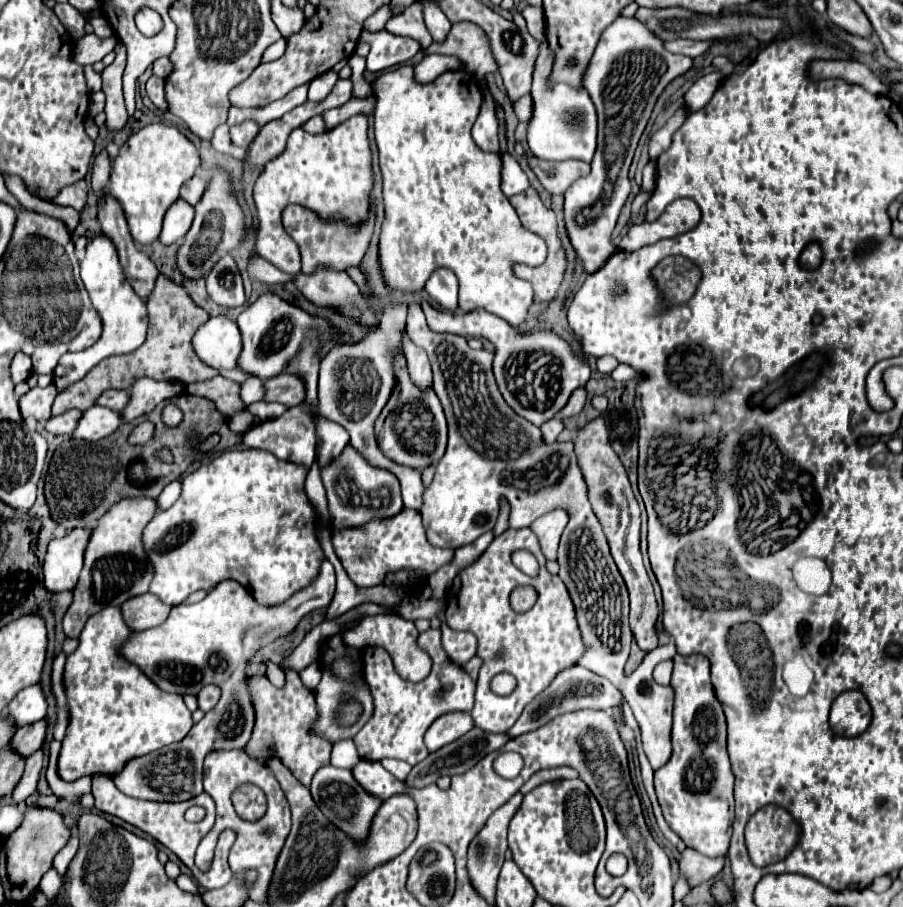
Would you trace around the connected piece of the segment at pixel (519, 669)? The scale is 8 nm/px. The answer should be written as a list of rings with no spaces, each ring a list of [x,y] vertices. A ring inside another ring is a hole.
[[[531,528],[505,530],[489,544],[477,562],[469,564],[457,574],[451,590],[447,592],[447,624],[453,630],[471,630],[477,636],[477,656],[483,660],[483,664],[479,670],[471,716],[475,724],[487,732],[509,730],[531,698],[545,690],[561,670],[575,666],[585,654],[573,600],[561,578],[547,572],[545,556]],[[515,550],[529,550],[539,560],[537,580],[515,568],[511,562],[511,554]],[[519,586],[531,586],[537,590],[535,606],[523,614],[517,614],[509,606],[509,594]],[[499,672],[509,672],[517,678],[517,690],[513,690],[509,696],[497,696],[489,688],[489,680]]]

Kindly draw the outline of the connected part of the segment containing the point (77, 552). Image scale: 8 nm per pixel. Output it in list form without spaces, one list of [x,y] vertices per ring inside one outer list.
[[[75,528],[63,538],[55,538],[49,544],[43,574],[45,586],[49,592],[61,592],[73,588],[77,584],[81,566],[83,566],[83,552],[89,544],[93,528]]]

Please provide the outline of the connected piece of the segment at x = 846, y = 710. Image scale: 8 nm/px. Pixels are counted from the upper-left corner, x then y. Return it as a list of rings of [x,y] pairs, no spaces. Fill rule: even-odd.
[[[843,692],[831,706],[829,722],[831,730],[839,736],[859,736],[871,724],[871,706],[861,692]]]

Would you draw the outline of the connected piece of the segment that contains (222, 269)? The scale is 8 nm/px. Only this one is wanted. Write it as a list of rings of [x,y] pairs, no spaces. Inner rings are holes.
[[[223,256],[207,276],[207,292],[213,302],[225,308],[243,306],[245,304],[245,290],[241,272],[233,256]]]

